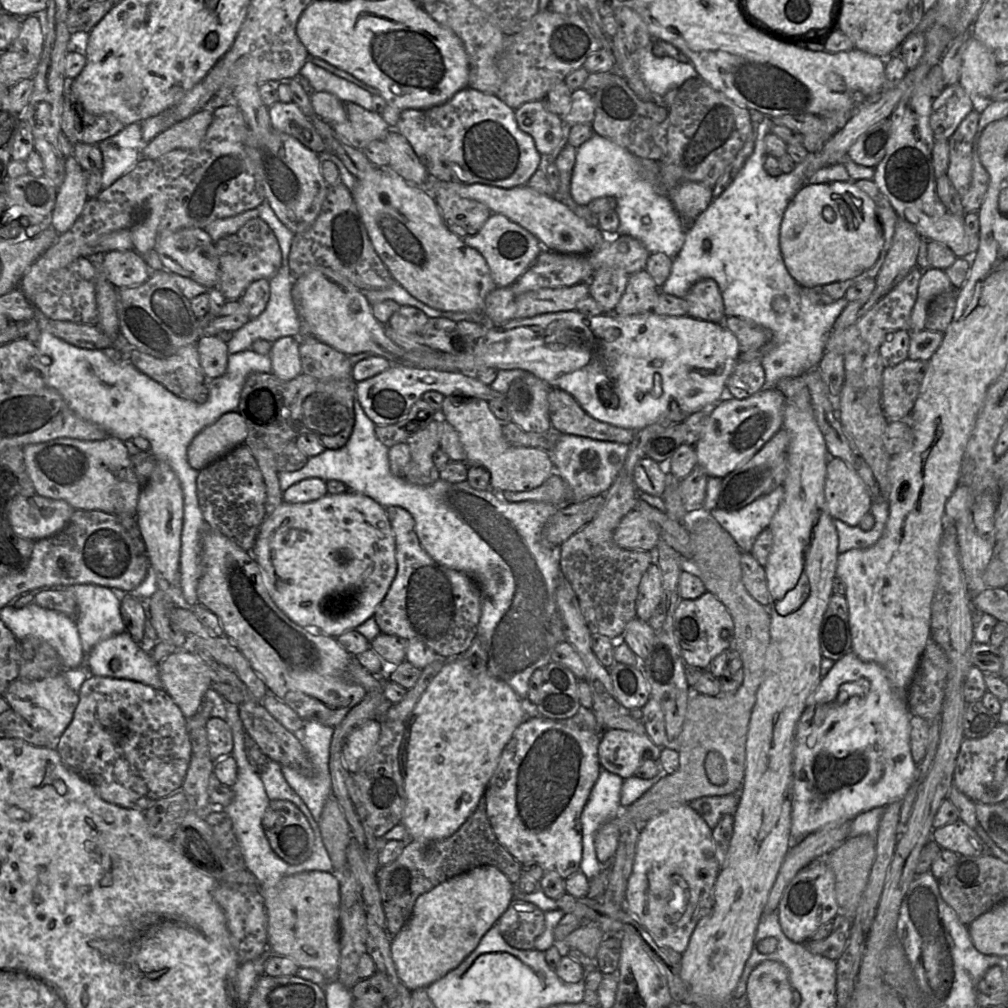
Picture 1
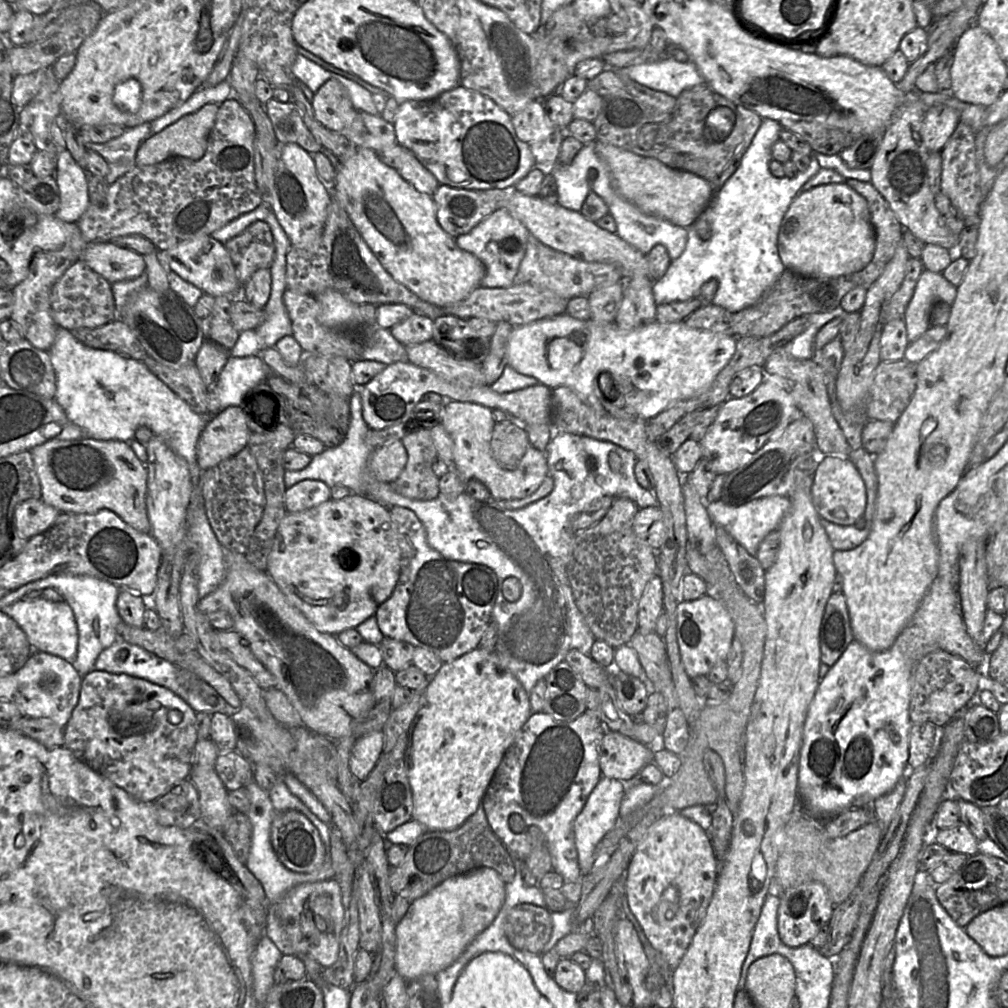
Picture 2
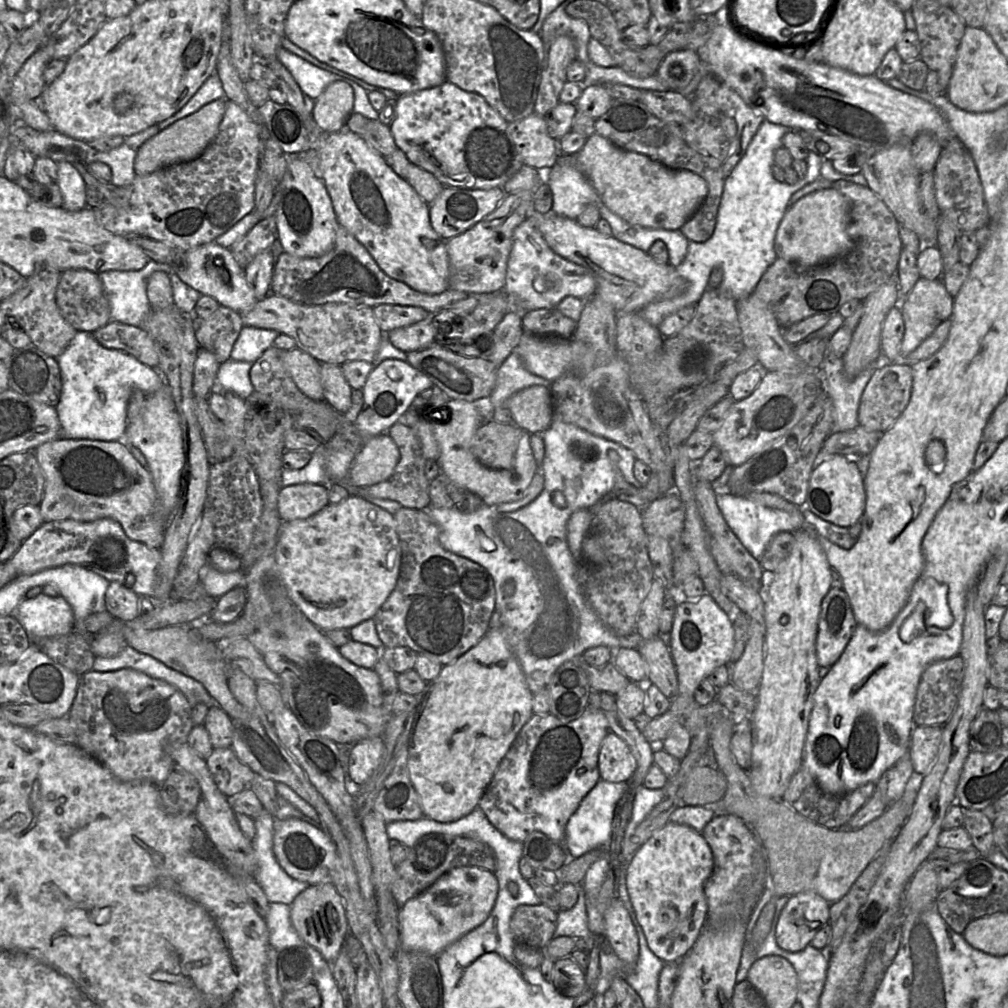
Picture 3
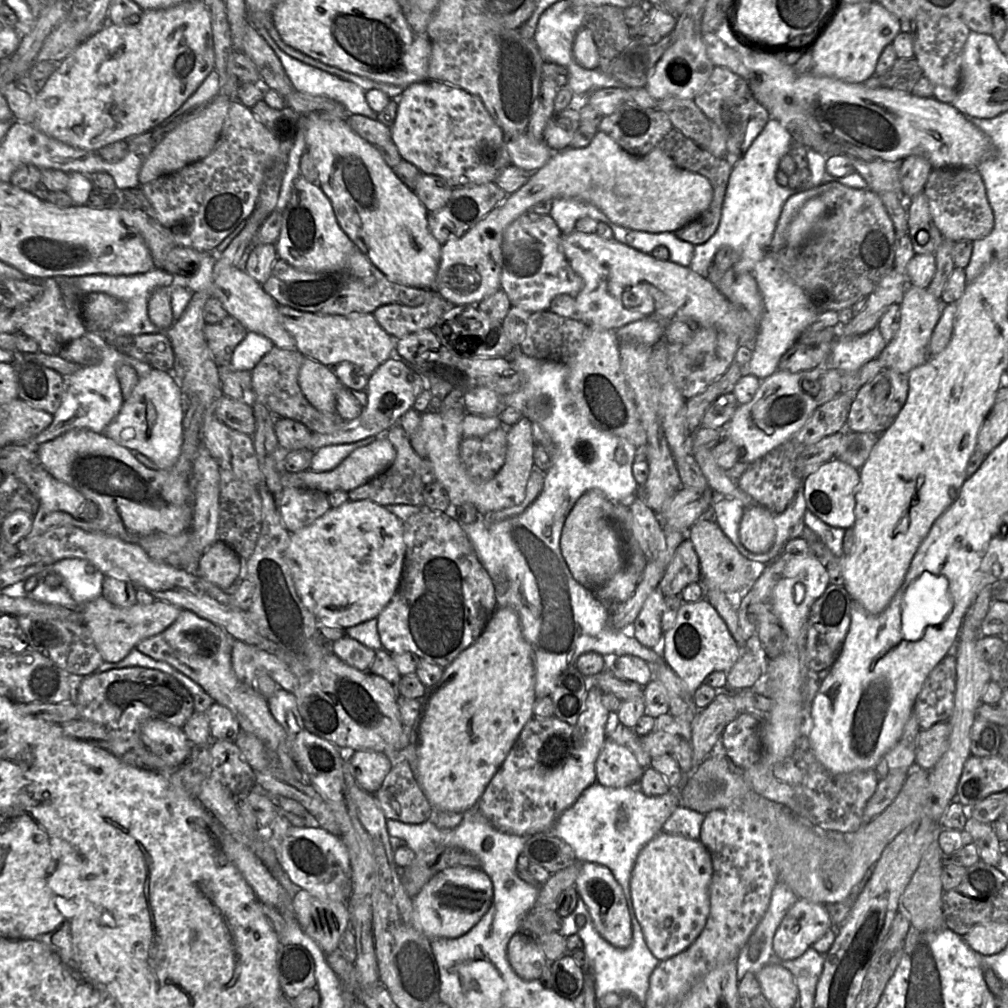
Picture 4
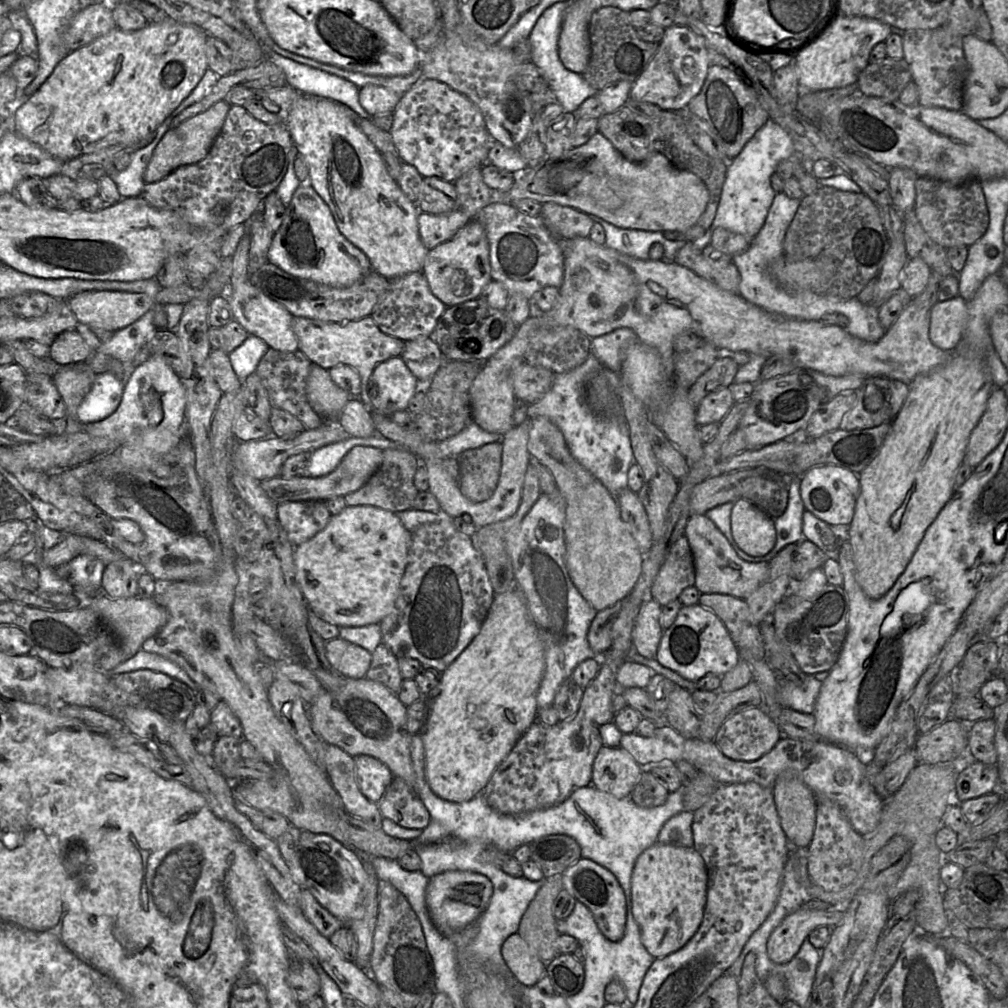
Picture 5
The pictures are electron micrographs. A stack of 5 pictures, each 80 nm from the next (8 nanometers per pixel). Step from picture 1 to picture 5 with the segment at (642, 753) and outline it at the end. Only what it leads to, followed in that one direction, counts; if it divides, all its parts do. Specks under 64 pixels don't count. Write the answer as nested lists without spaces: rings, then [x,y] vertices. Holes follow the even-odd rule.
[[[603,746],[592,766],[591,786],[618,799],[629,797],[643,772],[620,747]]]

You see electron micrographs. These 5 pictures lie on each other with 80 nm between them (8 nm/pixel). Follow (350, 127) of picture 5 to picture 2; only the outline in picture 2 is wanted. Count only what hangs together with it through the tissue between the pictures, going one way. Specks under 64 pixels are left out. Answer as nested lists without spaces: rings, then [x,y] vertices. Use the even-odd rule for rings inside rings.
[[[358,147],[351,158],[340,162],[330,189],[386,271],[422,300],[448,306],[465,299],[480,287],[485,276],[484,265],[476,256],[460,249],[455,238],[442,229],[437,221],[433,197],[416,190],[396,169],[380,161],[371,148]]]

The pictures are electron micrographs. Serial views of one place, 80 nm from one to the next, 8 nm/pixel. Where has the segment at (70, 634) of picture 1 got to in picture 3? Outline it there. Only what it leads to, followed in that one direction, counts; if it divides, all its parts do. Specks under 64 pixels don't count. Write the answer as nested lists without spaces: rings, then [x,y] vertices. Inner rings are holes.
[[[43,593],[34,598],[25,598],[13,611],[14,616],[25,629],[31,643],[48,637],[63,636],[74,630],[74,614],[70,604],[60,595],[47,596]]]

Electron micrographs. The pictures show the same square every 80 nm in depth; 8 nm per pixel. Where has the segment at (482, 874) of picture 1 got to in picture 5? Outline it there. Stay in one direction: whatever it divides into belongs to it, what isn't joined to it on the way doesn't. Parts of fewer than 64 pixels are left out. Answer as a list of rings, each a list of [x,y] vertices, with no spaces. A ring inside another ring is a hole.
[[[451,870],[429,878],[425,900],[434,926],[457,931],[479,919],[492,894],[493,884],[486,876],[470,871]]]

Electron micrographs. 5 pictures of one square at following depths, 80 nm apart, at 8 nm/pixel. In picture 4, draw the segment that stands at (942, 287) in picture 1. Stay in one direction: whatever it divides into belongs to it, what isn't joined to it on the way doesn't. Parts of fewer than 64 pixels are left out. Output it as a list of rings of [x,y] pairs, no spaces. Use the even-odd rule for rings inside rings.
[[[908,286],[900,307],[901,322],[899,330],[876,359],[883,363],[883,369],[889,368],[901,374],[909,374],[911,370],[930,359],[929,342],[942,315],[944,304],[940,298],[932,295],[927,288]]]

